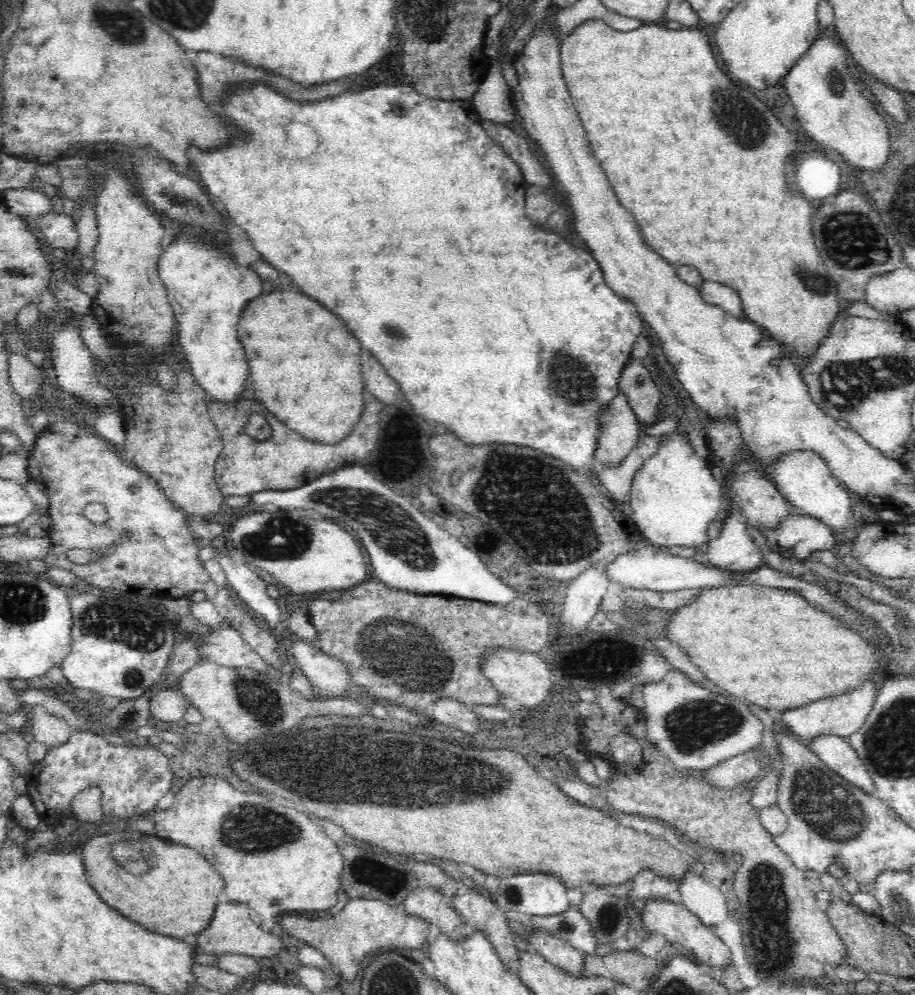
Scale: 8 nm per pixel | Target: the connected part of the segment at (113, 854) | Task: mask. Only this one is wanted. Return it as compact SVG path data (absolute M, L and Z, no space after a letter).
M112 832L89 838L82 848L88 884L116 912L154 933L176 939L183 939L188 934L197 935L208 926L218 902L223 898L222 876L212 868L209 860L188 846L174 844L156 835L127 838L122 832Z

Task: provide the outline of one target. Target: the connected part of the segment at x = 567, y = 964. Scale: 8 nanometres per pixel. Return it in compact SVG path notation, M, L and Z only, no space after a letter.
M532 930L527 938L529 947L535 949L556 968L570 974L583 974L584 954L555 934L543 930Z

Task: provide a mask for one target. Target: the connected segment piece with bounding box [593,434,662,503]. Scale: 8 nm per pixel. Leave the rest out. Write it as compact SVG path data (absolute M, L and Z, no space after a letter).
M642 434L636 448L632 448L632 452L618 466L602 466L600 472L593 475L608 489L606 494L613 501L628 502L634 474L648 458L652 458L652 454L656 454L660 446L660 437Z

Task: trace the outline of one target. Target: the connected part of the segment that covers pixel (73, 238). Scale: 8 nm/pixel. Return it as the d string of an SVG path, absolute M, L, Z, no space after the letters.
M50 212L46 216L36 218L38 232L42 238L53 248L65 249L67 252L73 252L78 246L78 231L76 223L72 216L64 215L61 212Z

